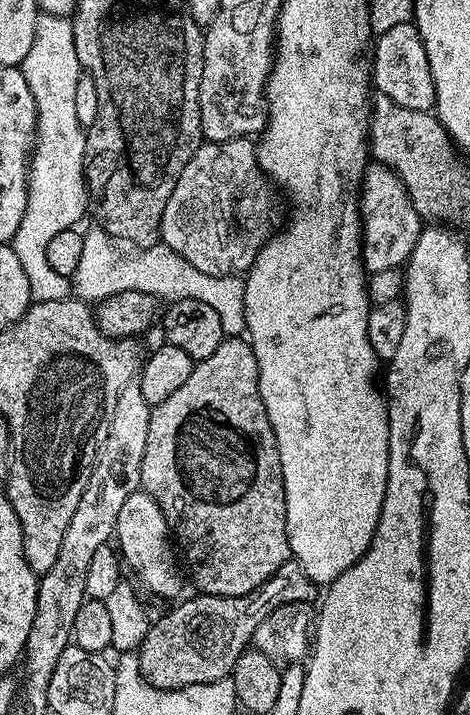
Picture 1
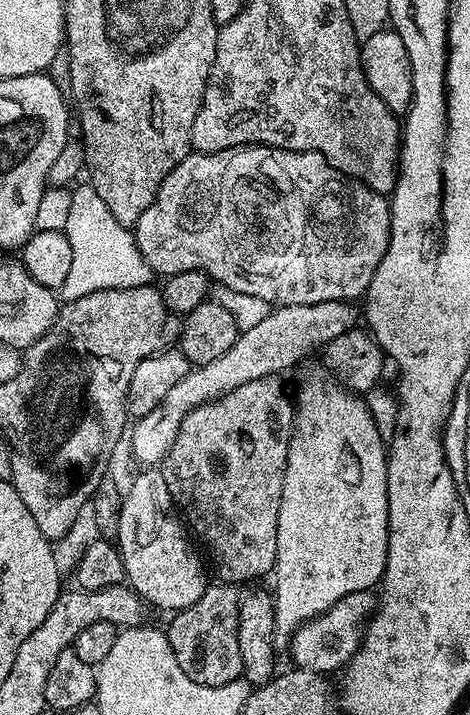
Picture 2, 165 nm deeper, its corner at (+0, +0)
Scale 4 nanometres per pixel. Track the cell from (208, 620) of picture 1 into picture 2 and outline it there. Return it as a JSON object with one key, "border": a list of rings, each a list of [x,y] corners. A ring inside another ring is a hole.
{"border":[[[212,582],[202,594],[202,598],[198,598],[198,602],[194,602],[194,606],[186,606],[169,619],[172,621],[166,625],[166,631],[170,648],[174,650],[174,658],[178,658],[178,666],[182,666],[186,678],[194,678],[194,682],[206,686],[222,686],[243,677],[242,657],[238,654],[238,622],[241,597],[241,593],[233,585],[227,582]]]}

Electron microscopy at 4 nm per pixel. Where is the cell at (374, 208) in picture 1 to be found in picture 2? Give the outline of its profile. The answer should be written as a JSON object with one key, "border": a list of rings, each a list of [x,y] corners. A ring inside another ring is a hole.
{"border":[[[243,144],[237,148],[227,148],[217,152],[189,152],[188,156],[162,182],[154,202],[138,218],[134,225],[136,245],[146,258],[153,273],[167,278],[186,270],[202,270],[216,284],[226,286],[230,290],[238,290],[238,294],[254,294],[254,298],[262,298],[270,306],[282,304],[317,304],[318,302],[338,302],[346,300],[356,302],[363,297],[370,286],[370,278],[374,278],[374,270],[378,270],[378,262],[386,254],[386,246],[390,242],[390,210],[389,197],[370,190],[362,182],[339,172],[322,154],[317,152],[295,152],[285,148],[272,148],[269,144]]]}

